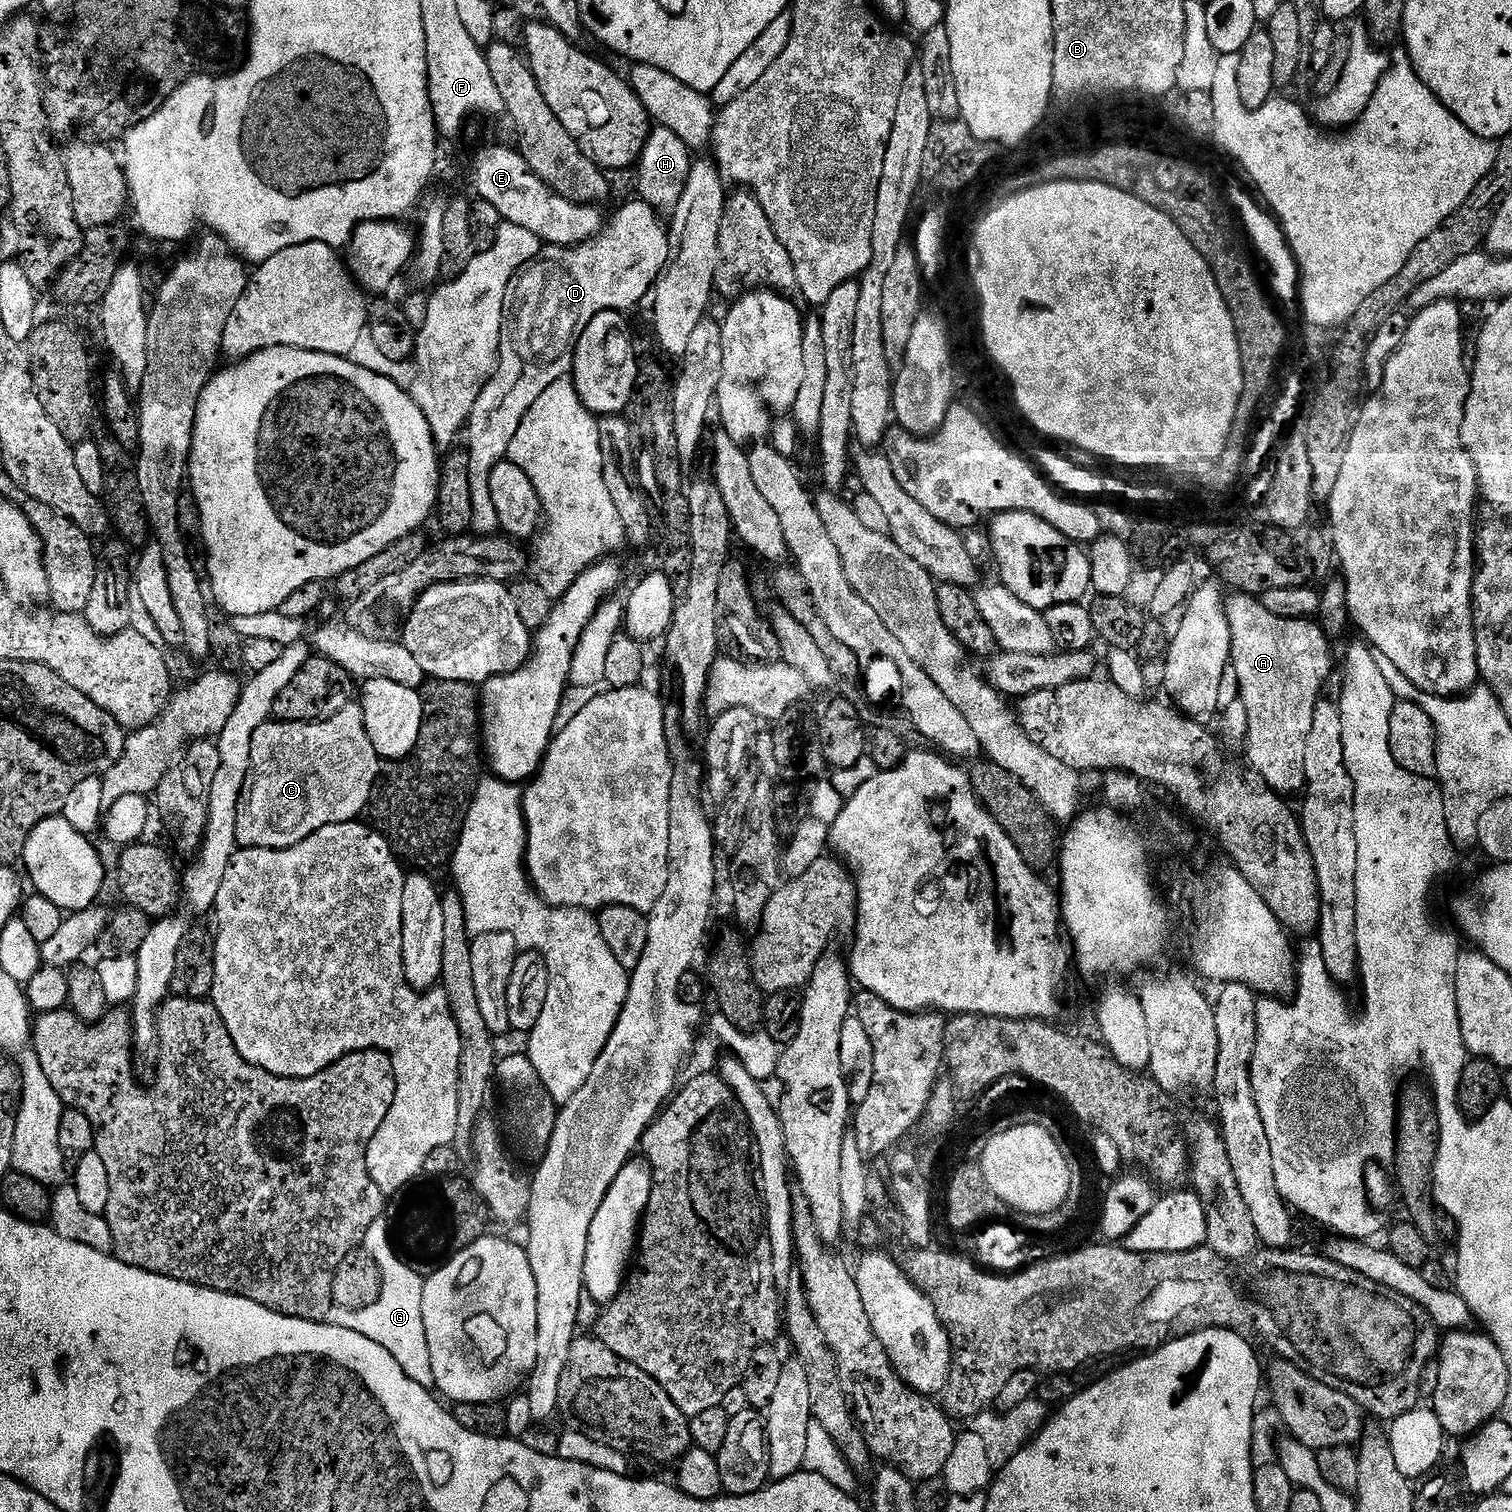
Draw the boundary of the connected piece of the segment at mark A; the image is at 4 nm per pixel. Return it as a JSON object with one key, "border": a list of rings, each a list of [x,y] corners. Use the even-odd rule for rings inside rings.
{"border":[[[1232,594],[1226,600],[1232,639],[1230,667],[1237,672],[1240,683],[1239,699],[1246,706],[1248,723],[1248,760],[1253,772],[1268,783],[1277,794],[1299,793],[1306,778],[1306,738],[1310,738],[1310,725],[1314,722],[1316,704],[1322,699],[1320,692],[1332,672],[1332,644],[1327,632],[1311,619],[1291,620],[1270,614],[1259,599],[1243,594]]]}

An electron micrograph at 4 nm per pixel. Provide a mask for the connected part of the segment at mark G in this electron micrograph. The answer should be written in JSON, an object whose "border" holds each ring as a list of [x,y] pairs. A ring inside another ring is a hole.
{"border":[[[380,1217],[367,1231],[363,1249],[373,1256],[381,1270],[381,1297],[366,1309],[344,1309],[337,1307],[334,1322],[339,1328],[354,1330],[370,1342],[378,1342],[402,1366],[402,1370],[423,1388],[435,1389],[434,1370],[430,1366],[430,1346],[426,1342],[426,1326],[422,1326],[422,1290],[425,1277],[419,1276],[396,1254],[391,1235],[391,1224],[387,1217]]]}

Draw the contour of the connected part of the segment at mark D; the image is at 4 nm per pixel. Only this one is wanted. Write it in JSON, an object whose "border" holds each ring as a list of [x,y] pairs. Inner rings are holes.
{"border":[[[633,198],[624,204],[613,216],[606,231],[586,244],[574,248],[541,247],[540,252],[528,264],[523,264],[514,274],[506,290],[502,310],[502,338],[500,339],[500,361],[496,372],[486,382],[478,402],[474,402],[472,413],[466,425],[466,451],[470,458],[470,499],[474,505],[471,531],[479,536],[494,536],[500,532],[498,509],[494,507],[494,497],[490,495],[490,478],[494,466],[508,459],[510,442],[518,434],[518,426],[526,418],[530,406],[542,398],[546,386],[565,379],[571,373],[578,338],[582,330],[590,326],[590,321],[603,312],[627,313],[628,308],[640,304],[644,295],[653,291],[654,285],[664,272],[668,259],[672,257],[670,228],[657,212],[644,200]]]}

